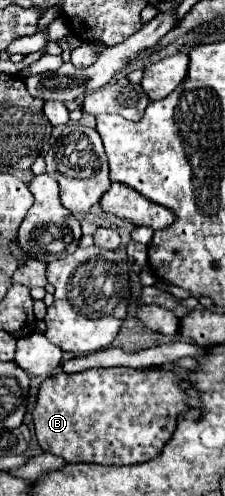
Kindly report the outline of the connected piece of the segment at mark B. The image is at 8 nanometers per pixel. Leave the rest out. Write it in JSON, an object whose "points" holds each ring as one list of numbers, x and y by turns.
{"points":[[89,368,77,374,57,372,47,378,37,396,33,422,39,446,45,452,61,456,65,462,93,464,141,464,157,458,177,428,177,416,187,412,187,394,179,386,179,376,161,368]]}

